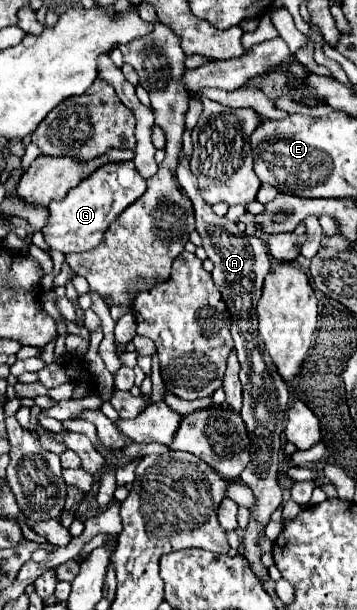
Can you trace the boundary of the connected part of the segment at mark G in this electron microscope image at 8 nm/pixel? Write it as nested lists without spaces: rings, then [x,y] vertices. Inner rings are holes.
[[[108,162],[108,164],[100,166],[94,174],[90,174],[76,188],[72,188],[62,202],[50,202],[48,204],[48,220],[42,228],[46,244],[52,250],[58,250],[58,252],[64,252],[64,254],[86,252],[86,250],[92,250],[94,246],[100,246],[100,242],[106,234],[106,228],[118,218],[118,214],[122,210],[126,210],[132,202],[136,202],[144,194],[144,190],[146,190],[146,180],[136,172],[134,162]]]

